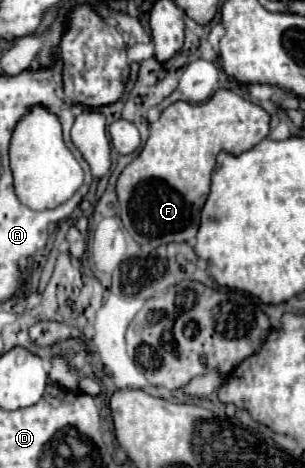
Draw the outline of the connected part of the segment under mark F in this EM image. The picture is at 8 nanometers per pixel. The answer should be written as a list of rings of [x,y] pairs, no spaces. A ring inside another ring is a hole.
[[[219,89],[209,101],[205,103],[189,103],[177,101],[169,105],[161,117],[151,123],[151,133],[141,149],[139,157],[133,159],[117,179],[117,197],[119,197],[119,217],[125,229],[139,245],[163,245],[171,241],[193,241],[201,223],[201,209],[209,195],[211,187],[211,171],[215,167],[215,157],[219,151],[227,151],[239,155],[241,151],[249,151],[261,139],[269,135],[271,115],[261,107],[255,105],[229,89]]]

